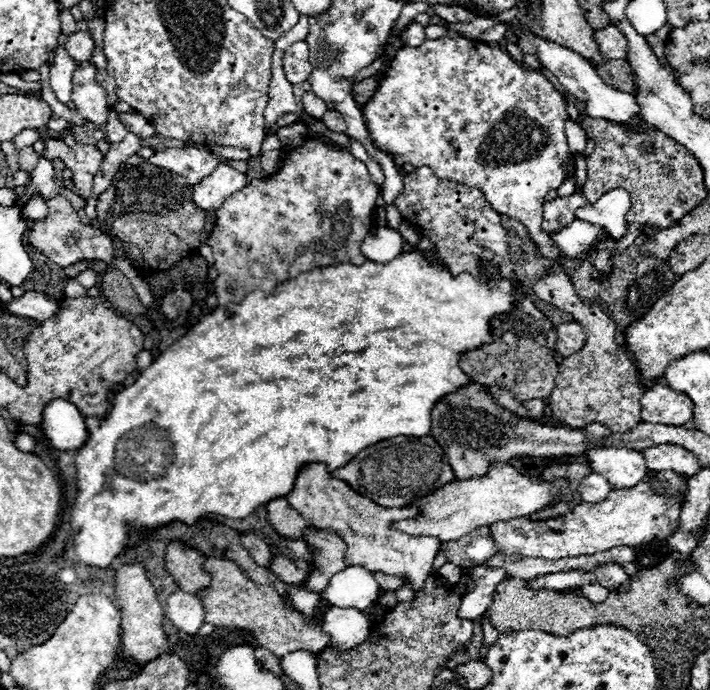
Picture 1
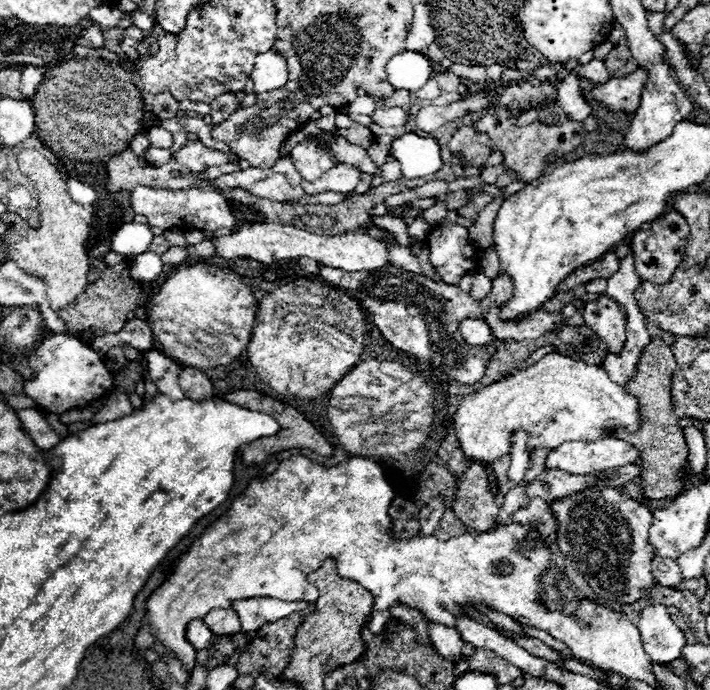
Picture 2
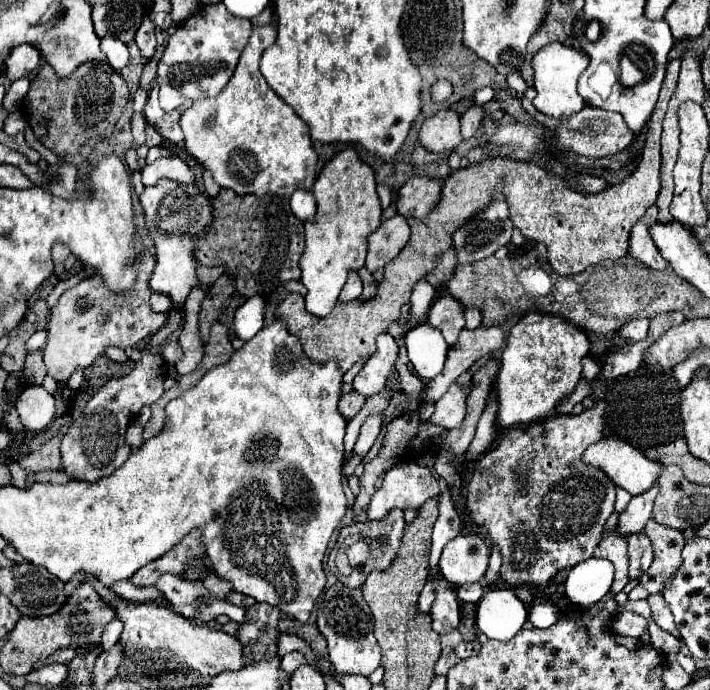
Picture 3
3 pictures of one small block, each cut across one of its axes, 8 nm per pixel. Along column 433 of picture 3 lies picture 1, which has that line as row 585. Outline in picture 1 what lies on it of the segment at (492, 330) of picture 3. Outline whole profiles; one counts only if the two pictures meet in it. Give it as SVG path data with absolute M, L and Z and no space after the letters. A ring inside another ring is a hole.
M376 572L374 574L374 578L376 578L376 582L378 582L378 586L382 588L382 590L398 590L402 584L404 584L404 578L398 578L398 576L388 576L388 574L380 574L380 572Z

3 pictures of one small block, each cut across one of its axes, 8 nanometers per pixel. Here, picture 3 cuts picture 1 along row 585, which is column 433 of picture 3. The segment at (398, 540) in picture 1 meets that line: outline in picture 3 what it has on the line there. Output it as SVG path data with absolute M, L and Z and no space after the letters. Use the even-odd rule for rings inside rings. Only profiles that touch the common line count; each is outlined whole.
M452 384L450 390L434 404L434 414L430 416L432 424L442 428L458 428L466 414L466 394L458 384Z

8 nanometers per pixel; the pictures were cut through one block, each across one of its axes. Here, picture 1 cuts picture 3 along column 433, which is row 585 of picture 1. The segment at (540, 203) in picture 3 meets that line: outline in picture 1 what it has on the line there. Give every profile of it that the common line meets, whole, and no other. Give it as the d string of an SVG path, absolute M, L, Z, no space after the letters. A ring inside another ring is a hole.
M206 558L204 570L212 576L212 584L198 592L198 598L202 600L202 606L206 610L206 622L224 628L248 628L256 636L258 644L268 648L276 656L286 656L288 652L296 650L322 652L332 642L316 618L306 624L306 616L302 612L286 608L284 598L272 586L252 582L238 568L236 562L222 558Z

